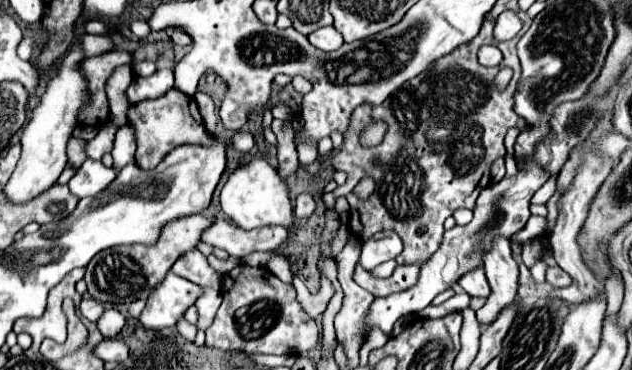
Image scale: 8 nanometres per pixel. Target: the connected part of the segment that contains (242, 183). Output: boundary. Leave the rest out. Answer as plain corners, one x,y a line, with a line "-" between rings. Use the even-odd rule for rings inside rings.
261,158
251,160
229,176
221,190
221,208
233,224
243,230
253,230
259,226
285,226
289,230
293,226
293,208
289,202
287,182
281,180
277,170

